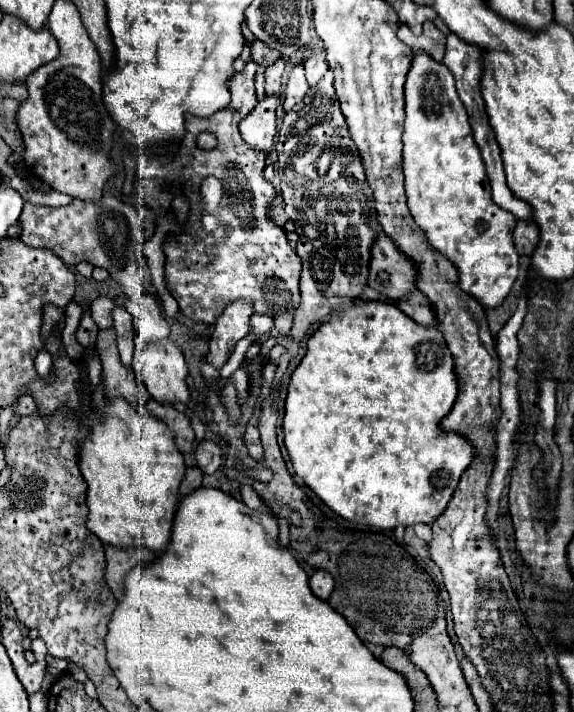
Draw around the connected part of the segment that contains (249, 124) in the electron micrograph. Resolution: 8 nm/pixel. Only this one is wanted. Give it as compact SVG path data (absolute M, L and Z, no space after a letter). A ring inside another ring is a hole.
M265 95L265 99L257 101L253 111L239 123L239 133L249 145L263 151L269 151L273 147L277 135L277 119L275 119L277 105L279 105L277 95Z

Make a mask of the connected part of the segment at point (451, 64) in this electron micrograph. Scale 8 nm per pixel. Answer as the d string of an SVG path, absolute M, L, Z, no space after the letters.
M449 33L447 35L447 51L445 51L445 59L443 63L451 69L451 73L455 75L455 83L457 83L457 93L459 93L459 99L463 101L465 109L467 109L467 115L469 115L469 123L471 123L471 129L473 129L473 137L475 137L475 143L479 145L481 149L481 155L483 155L483 161L485 161L485 167L487 167L487 175L489 175L489 183L491 183L491 191L493 191L493 201L503 207L505 211L511 211L517 219L531 219L531 207L517 199L509 187L507 187L507 181L505 181L505 171L503 171L503 159L501 159L501 149L495 141L495 135L493 135L493 129L489 127L489 119L485 115L485 105L483 105L483 99L481 99L481 49L457 39L457 35Z

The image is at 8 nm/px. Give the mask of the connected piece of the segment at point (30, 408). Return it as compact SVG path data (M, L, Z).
M24 395L18 401L15 414L19 416L31 415L35 412L35 401L30 395Z

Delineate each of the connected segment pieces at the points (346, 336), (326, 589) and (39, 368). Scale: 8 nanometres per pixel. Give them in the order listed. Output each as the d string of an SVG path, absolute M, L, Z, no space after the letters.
M369 301L363 305L353 305L335 317L331 317L327 323L323 323L309 339L307 339L307 353L301 359L301 363L295 367L289 387L287 387L287 399L285 399L285 417L283 417L283 443L287 447L287 453L291 457L295 473L315 491L315 495L331 507L337 515L341 515L347 521L353 523L365 523L377 529L395 529L397 525L417 525L417 523L433 523L437 519L457 483L463 471L469 467L473 459L473 447L467 443L465 437L457 433L447 433L439 427L439 421L451 411L451 405L457 397L457 377L453 371L453 359L443 343L443 335L437 327L423 327L419 323L413 323L397 305L393 303L381 303L381 301Z
M315 571L315 575L309 579L309 585L311 585L311 591L323 601L327 601L329 595L333 593L333 577L325 571Z
M43 347L35 359L35 368L40 377L49 375L53 363L49 352Z

